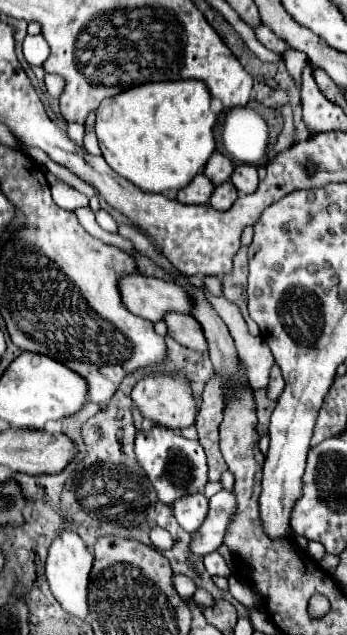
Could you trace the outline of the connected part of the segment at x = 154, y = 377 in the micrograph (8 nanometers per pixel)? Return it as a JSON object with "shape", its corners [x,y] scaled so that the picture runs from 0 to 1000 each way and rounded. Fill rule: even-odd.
{"shape":[[[435,587],[412,594],[378,616],[378,628],[412,650],[412,657],[435,660],[441,666],[481,672],[481,676],[527,676],[562,666],[568,657],[568,631],[545,609],[545,597],[533,591],[493,591],[493,587]]]}

